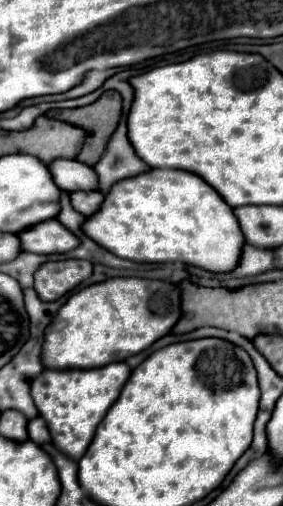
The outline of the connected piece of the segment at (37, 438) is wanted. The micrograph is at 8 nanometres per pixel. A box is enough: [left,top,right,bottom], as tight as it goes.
[28,417,50,445]

